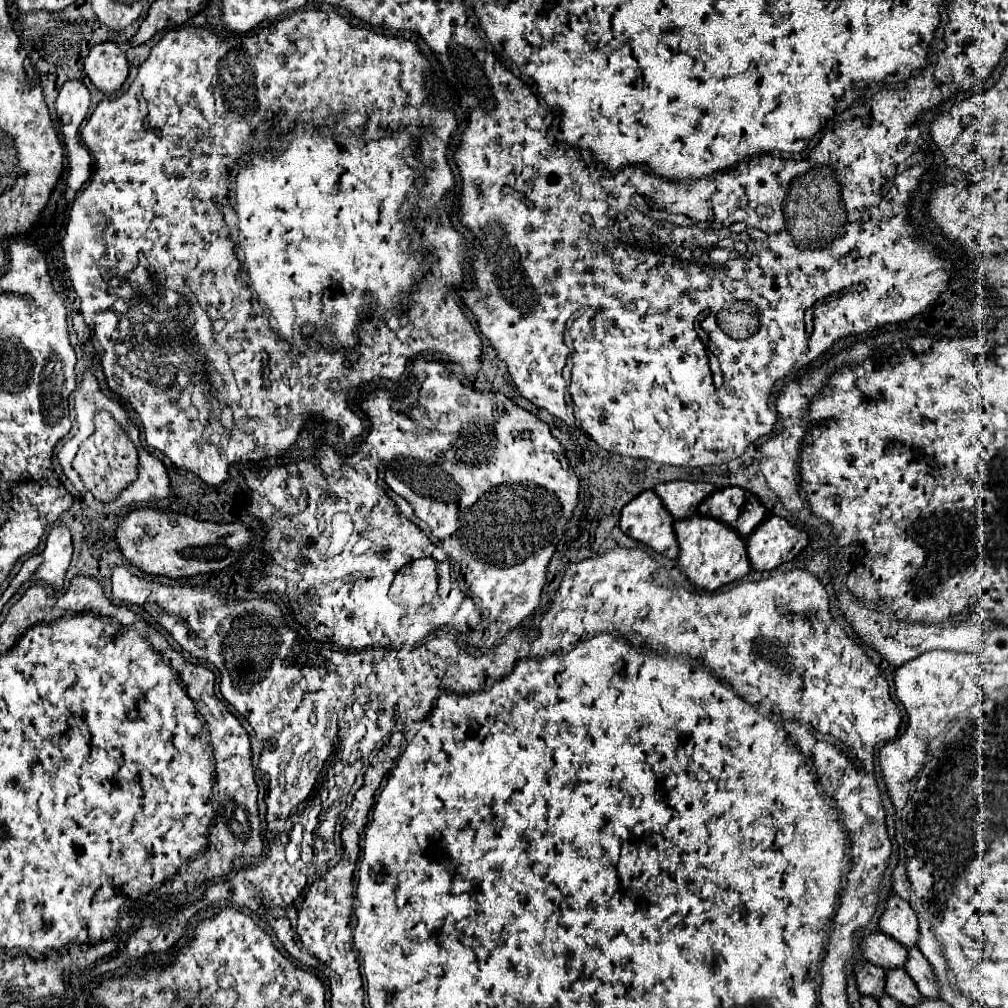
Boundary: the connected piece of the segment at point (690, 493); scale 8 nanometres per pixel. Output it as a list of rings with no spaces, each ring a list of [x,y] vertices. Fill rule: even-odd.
[[[674,480],[664,482],[654,488],[654,492],[660,496],[662,504],[668,508],[668,512],[674,518],[690,518],[696,514],[700,502],[708,498],[716,490],[714,484],[708,482],[686,482],[686,480]]]

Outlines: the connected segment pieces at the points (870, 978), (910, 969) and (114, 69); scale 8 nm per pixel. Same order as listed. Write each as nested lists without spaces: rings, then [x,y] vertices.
[[[862,962],[856,968],[856,980],[858,980],[858,990],[864,996],[872,998],[882,998],[884,996],[884,986],[886,986],[886,972],[876,968],[870,962]]]
[[[910,948],[908,954],[910,954],[910,958],[908,958],[908,964],[904,968],[910,974],[910,978],[916,982],[920,994],[924,998],[938,1000],[940,998],[940,986],[936,982],[936,976],[934,976],[930,962],[922,956],[922,952],[918,948]]]
[[[100,42],[90,48],[88,58],[84,60],[84,72],[92,84],[104,94],[112,94],[122,88],[128,78],[130,64],[126,54],[118,48],[116,42]]]

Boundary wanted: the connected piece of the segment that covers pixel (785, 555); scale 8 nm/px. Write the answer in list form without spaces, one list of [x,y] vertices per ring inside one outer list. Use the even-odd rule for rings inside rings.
[[[770,516],[752,532],[746,542],[748,558],[754,570],[772,570],[790,558],[796,558],[810,538],[804,530],[788,524],[786,518]]]

